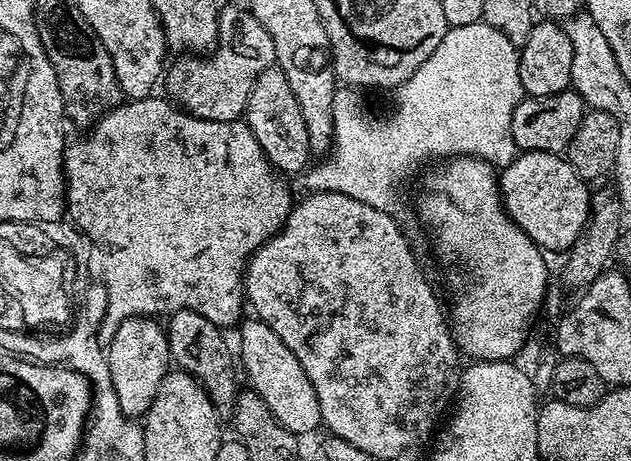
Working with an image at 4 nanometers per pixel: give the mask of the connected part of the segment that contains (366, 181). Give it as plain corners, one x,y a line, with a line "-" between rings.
484,20
477,23
469,23
469,27
448,28
445,39
441,39
441,43
437,43
437,51
433,51
433,55
429,55
429,59
424,65
417,67
417,71
413,71
413,75
409,75
409,79
394,94
394,97
396,96
395,110
384,121
371,121
370,115
363,110
363,105
359,102
359,97
355,93
358,92
339,91
335,94
335,102
333,103
335,141
331,144
329,156
324,160
328,161
324,165
317,166
316,169
311,167
306,170
305,178
307,177
308,186
306,188
308,190
344,193
353,199
361,199
361,203
369,203
369,207
377,207
377,211
399,215
399,212
403,209
403,197
399,194
403,189
403,181
409,180
414,175
415,168
418,165
424,164
423,166
426,166
436,159
446,159
462,155
465,157
480,157
493,167
502,167
509,164
510,161
514,161
517,156
517,148
513,141
513,134
510,131
510,124
512,122
514,108
525,97
523,88
521,87
521,75
519,74
519,49
513,43
509,43
509,39
505,39
505,35
501,35
501,31
489,27

